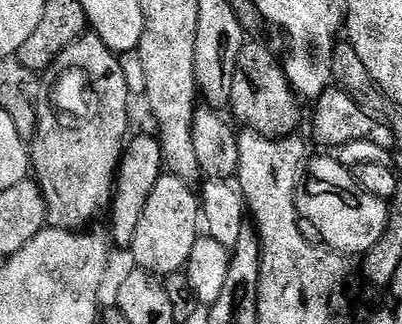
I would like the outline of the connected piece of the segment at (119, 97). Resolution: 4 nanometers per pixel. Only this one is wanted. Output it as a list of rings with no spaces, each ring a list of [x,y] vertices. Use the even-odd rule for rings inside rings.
[[[87,32],[72,43],[58,57],[58,61],[51,64],[41,75],[38,88],[38,127],[34,133],[34,141],[29,147],[30,164],[33,177],[38,186],[42,189],[42,195],[46,201],[46,220],[51,227],[69,230],[71,232],[85,231],[85,226],[89,222],[94,222],[98,217],[105,215],[109,211],[110,203],[114,197],[114,184],[118,173],[118,165],[122,162],[122,152],[124,143],[127,141],[128,133],[126,129],[130,126],[130,114],[126,111],[126,100],[131,97],[128,90],[128,84],[125,83],[124,71],[119,62],[119,55],[113,50],[109,50],[93,32]]]

